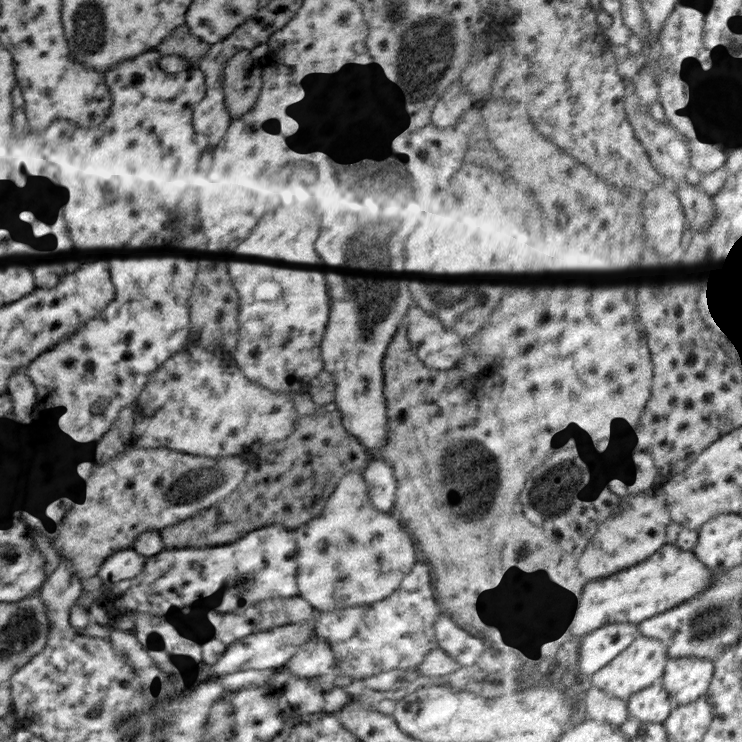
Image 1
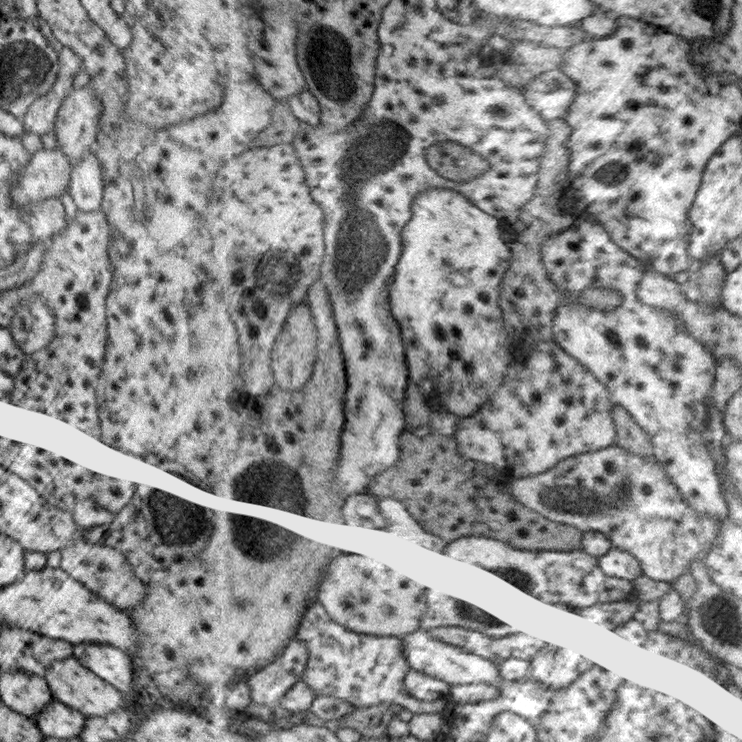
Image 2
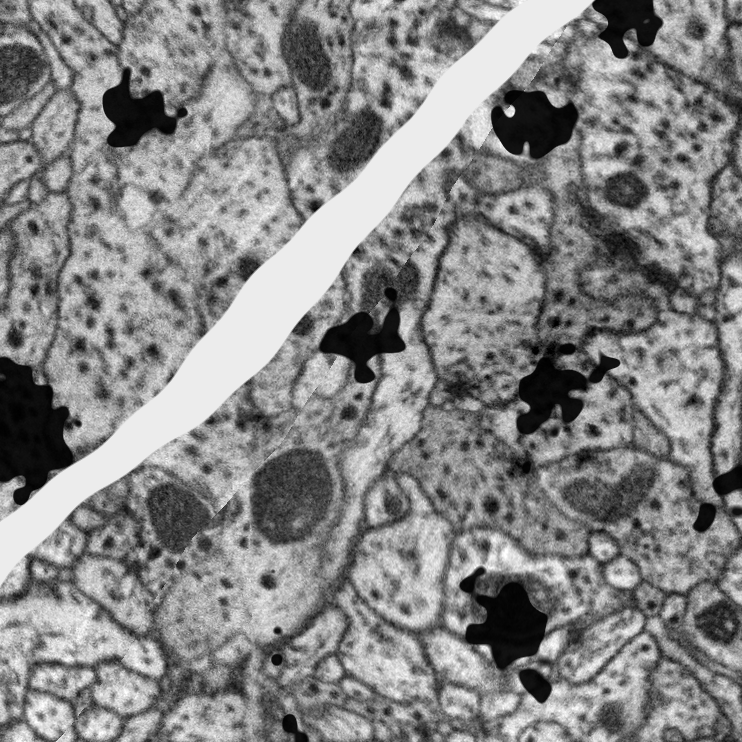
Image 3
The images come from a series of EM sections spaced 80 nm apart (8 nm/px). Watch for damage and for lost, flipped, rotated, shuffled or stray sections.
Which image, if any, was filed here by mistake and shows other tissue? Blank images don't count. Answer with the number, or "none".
none

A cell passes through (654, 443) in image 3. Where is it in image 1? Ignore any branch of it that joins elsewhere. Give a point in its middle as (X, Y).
(116, 440)

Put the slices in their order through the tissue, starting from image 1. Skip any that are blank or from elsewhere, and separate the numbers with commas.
1, 2, 3

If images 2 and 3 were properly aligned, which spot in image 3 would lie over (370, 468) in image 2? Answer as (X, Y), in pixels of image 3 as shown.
(391, 441)

